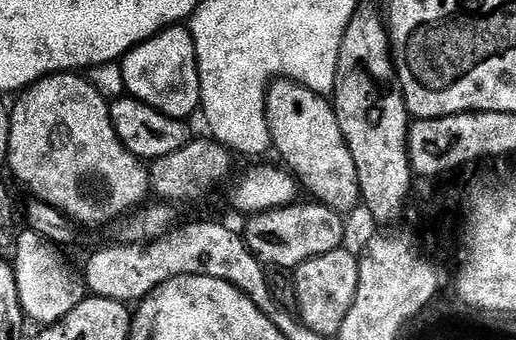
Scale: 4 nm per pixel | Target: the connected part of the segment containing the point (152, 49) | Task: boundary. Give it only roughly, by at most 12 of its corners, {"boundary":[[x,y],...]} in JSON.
{"boundary":[[188,26],[166,27],[121,63],[125,90],[167,117],[201,107]]}

